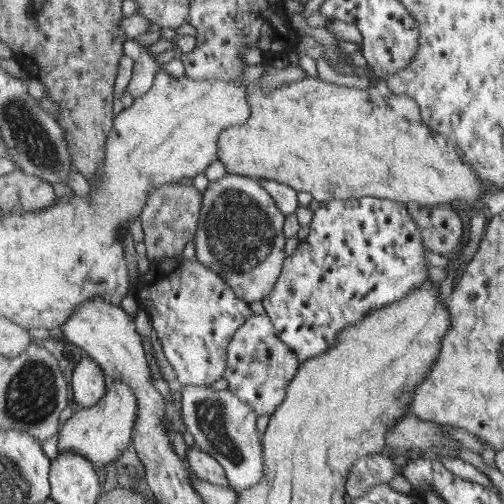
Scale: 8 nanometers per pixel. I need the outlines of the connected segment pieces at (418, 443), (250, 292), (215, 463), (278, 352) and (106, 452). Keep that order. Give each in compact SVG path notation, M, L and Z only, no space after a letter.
M415 416L399 418L391 430L385 434L385 442L393 448L403 448L409 453L411 450L425 452L433 450L435 454L445 458L456 458L461 444L447 435L438 423L421 421Z
M228 174L221 180L211 181L203 196L205 202L202 204L198 232L193 242L195 256L203 265L217 272L235 290L239 298L249 303L255 300L262 301L276 287L285 259L288 258L285 254L287 238L283 234L285 213L257 178L240 174Z
M193 446L187 449L186 457L192 470L191 472L200 480L209 481L211 484L223 488L232 488L224 466L220 464L220 460L211 456L209 452L205 452L205 450L199 448L199 446Z
M266 312L253 313L243 327L237 330L228 347L227 363L223 377L228 381L227 389L247 402L257 416L272 415L280 408L301 364L297 352L281 340Z
M110 380L104 399L91 408L82 408L61 426L58 436L58 452L75 451L92 460L101 470L123 456L125 449L132 449L136 432L137 413L140 405L136 393L125 381Z

